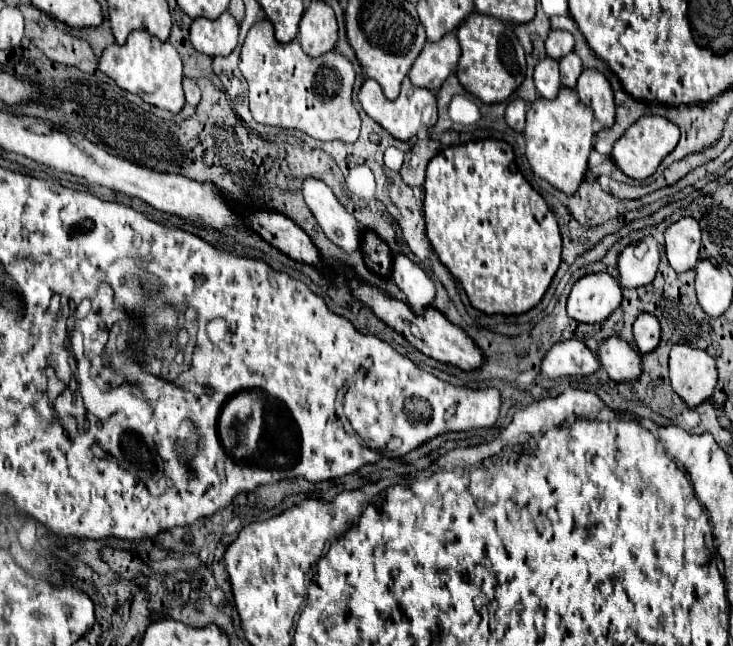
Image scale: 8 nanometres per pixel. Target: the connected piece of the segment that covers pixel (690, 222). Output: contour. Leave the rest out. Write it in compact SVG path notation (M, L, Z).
M681 218L665 230L665 254L675 272L695 268L701 248L701 230L697 220Z

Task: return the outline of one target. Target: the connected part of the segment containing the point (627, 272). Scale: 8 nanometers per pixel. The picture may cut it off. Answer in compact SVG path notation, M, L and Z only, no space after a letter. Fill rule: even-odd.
M651 236L645 238L645 244L647 244L647 252L643 258L637 258L633 254L633 244L629 244L621 250L619 260L617 260L617 270L619 270L619 284L623 288L645 286L657 274L661 246Z

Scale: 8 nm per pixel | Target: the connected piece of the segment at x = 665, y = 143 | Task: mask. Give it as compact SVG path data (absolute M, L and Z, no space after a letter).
M641 116L635 124L631 124L623 136L613 144L613 162L631 178L637 180L645 180L651 174L655 174L657 166L661 164L661 160L673 152L673 148L677 146L679 140L679 128L677 124L673 124L671 120L667 120L665 116Z

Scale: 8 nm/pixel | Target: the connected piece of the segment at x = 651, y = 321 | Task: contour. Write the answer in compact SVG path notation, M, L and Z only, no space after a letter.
M639 314L639 318L633 324L633 334L635 334L635 346L641 354L651 352L659 344L659 322L655 316L649 314Z

